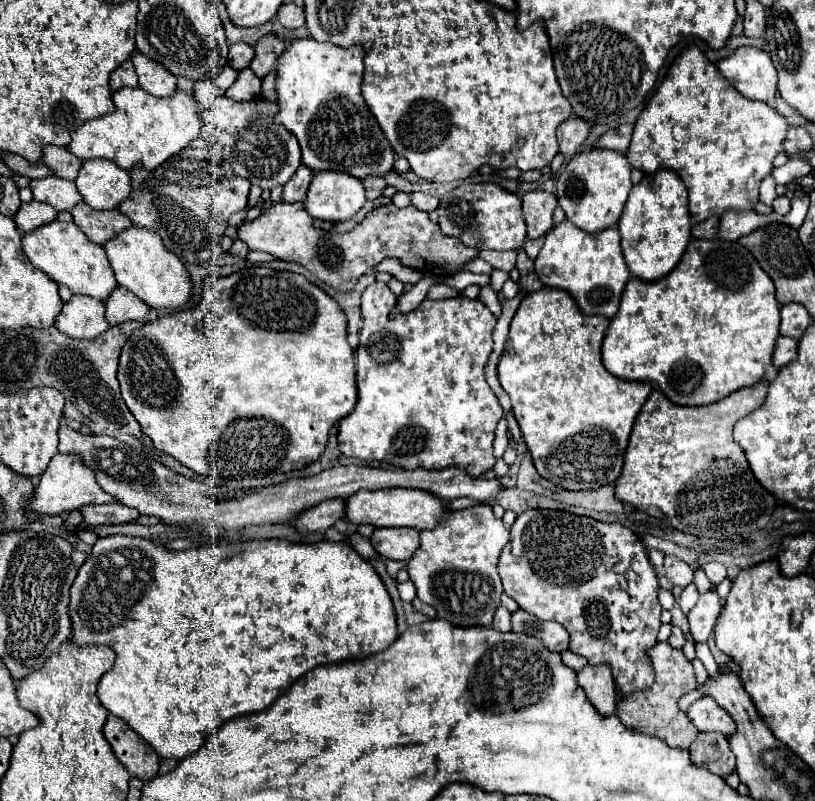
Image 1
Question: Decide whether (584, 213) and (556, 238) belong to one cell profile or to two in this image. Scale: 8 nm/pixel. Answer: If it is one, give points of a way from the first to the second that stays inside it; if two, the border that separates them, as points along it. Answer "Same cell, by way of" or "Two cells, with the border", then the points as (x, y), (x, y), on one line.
Two cells, with the border (566, 219), (573, 222), (581, 230), (589, 232), (589, 234), (596, 234), (607, 228), (617, 226)

